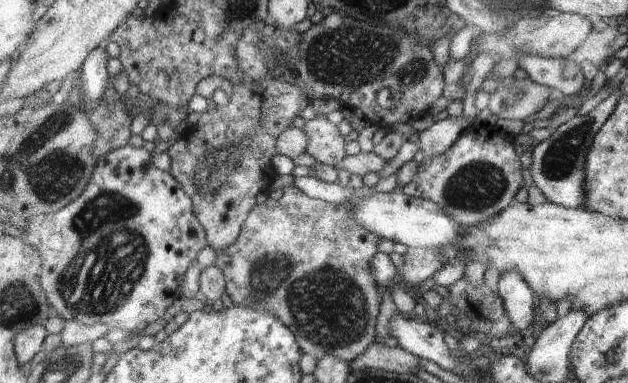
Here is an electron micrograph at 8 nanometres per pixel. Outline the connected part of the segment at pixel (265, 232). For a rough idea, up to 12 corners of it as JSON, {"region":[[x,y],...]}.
{"region":[[269,192],[217,252],[235,305],[305,354],[376,342],[380,235],[342,204]]}

